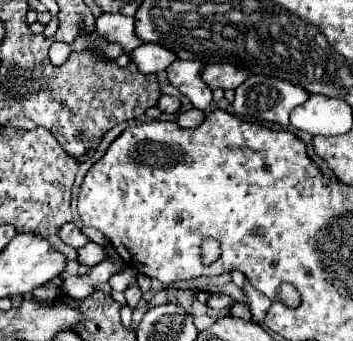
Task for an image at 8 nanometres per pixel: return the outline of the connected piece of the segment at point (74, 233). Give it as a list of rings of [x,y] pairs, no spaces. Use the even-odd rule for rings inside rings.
[[[67,223],[65,227],[61,227],[61,239],[65,245],[69,245],[73,249],[81,249],[81,247],[85,247],[85,243],[89,243],[89,237],[83,235],[75,223]]]

